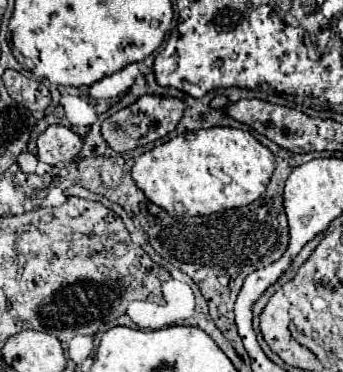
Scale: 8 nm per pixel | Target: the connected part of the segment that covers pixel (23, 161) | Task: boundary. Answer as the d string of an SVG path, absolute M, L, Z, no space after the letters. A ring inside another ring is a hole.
M24 151L24 153L20 153L20 157L16 159L16 163L18 163L18 167L20 167L20 171L22 171L22 173L30 175L30 173L34 173L34 171L36 171L38 159L36 159L32 153Z

